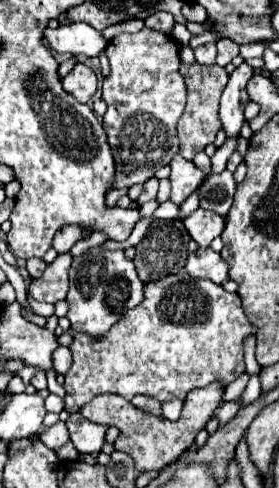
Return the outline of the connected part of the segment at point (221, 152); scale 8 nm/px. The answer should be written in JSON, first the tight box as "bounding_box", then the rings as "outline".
{"bounding_box":[211,140,237,172],"outline":[[[225,140],[225,144],[221,148],[217,148],[215,156],[211,158],[211,162],[213,162],[211,172],[221,172],[227,166],[227,160],[235,150],[237,150],[237,140]]]}

